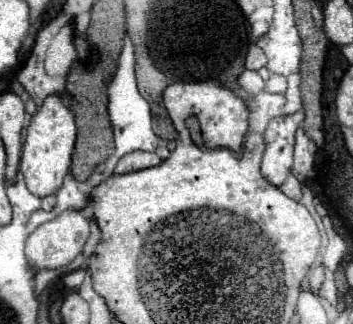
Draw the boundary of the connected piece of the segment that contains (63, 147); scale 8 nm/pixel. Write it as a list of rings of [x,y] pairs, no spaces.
[[[50,95],[44,105],[36,111],[28,133],[24,141],[24,151],[22,151],[22,161],[20,161],[20,173],[24,175],[24,181],[36,197],[46,197],[58,193],[62,187],[62,181],[70,169],[70,155],[74,149],[74,139],[76,139],[76,125],[74,125],[74,115],[70,109],[64,107],[62,99],[56,95]]]

